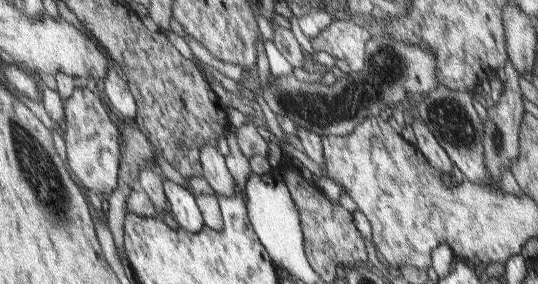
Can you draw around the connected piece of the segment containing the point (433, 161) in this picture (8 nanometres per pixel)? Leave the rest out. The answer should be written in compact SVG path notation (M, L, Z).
M419 118L412 121L410 125L416 138L414 146L425 156L430 167L433 167L441 174L449 174L452 163L450 163L446 152L438 145L436 139L432 137L432 133L428 131L426 125Z

